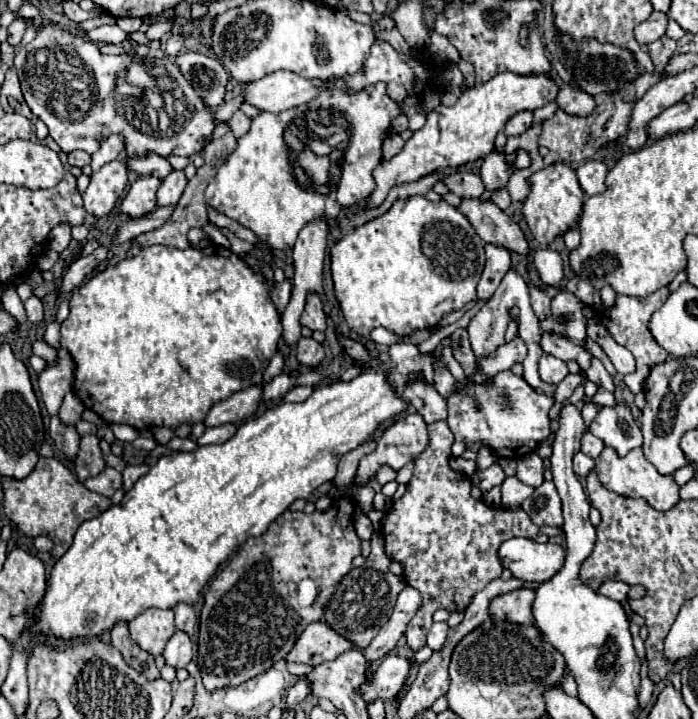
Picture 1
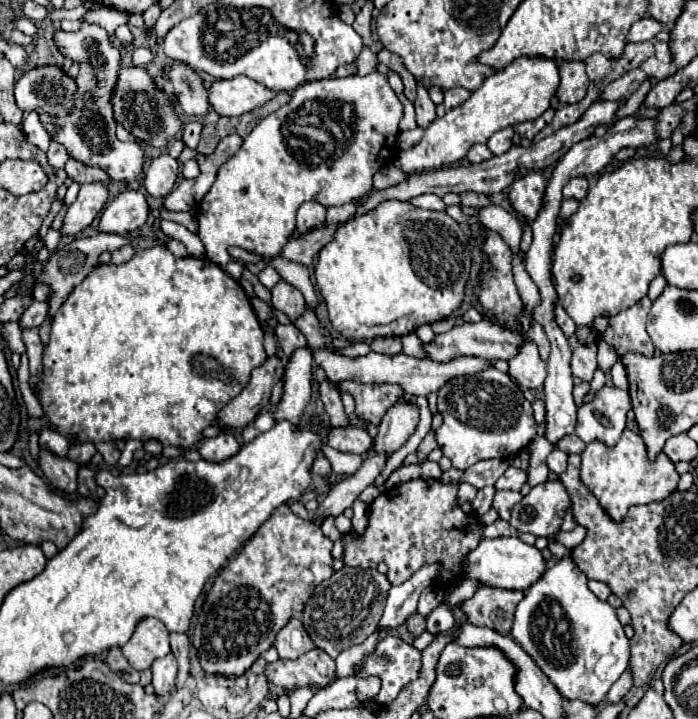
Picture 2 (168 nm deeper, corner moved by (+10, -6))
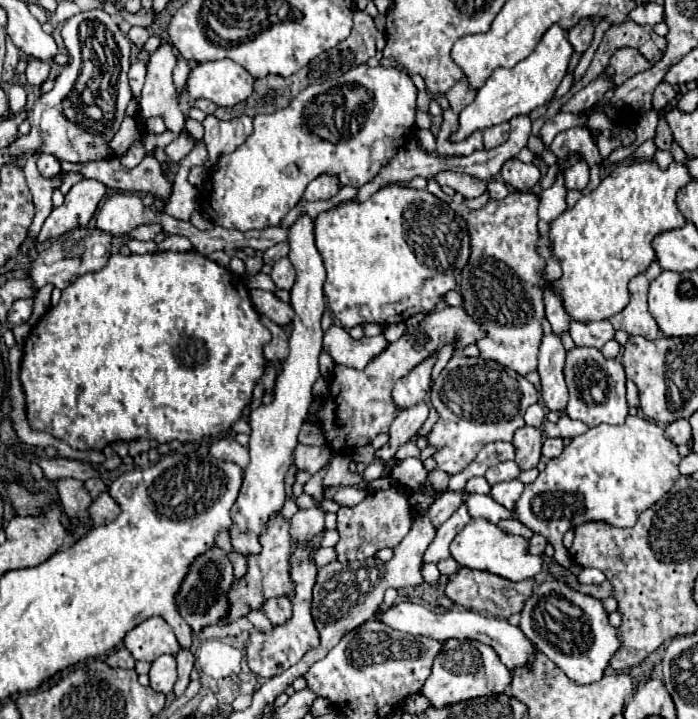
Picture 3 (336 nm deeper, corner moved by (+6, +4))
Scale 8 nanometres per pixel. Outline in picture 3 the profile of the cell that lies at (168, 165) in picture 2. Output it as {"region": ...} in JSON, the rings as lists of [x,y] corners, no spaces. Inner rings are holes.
{"region":[[[183,131],[169,147],[165,147],[165,153],[171,157],[171,161],[173,163],[179,163],[191,149],[195,147],[195,139],[193,139],[193,135],[191,133],[187,133],[187,131]]]}

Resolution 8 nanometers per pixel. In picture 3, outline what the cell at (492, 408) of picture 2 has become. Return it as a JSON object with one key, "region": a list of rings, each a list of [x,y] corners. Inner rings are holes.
{"region":[[[453,355],[431,387],[431,405],[437,409],[439,419],[429,431],[427,439],[429,445],[435,447],[433,459],[437,461],[439,469],[443,469],[449,475],[457,475],[475,459],[475,455],[481,451],[481,445],[487,445],[491,441],[513,441],[515,431],[525,425],[523,421],[525,409],[537,401],[539,401],[539,391],[513,369],[507,369],[495,361],[487,361],[481,357]]]}

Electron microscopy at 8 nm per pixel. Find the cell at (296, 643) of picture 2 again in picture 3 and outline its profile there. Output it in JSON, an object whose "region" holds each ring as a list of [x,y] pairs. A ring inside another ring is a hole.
{"region":[[[271,597],[263,603],[263,613],[269,617],[269,621],[273,625],[281,625],[281,621],[289,619],[291,613],[291,605],[287,597]]]}

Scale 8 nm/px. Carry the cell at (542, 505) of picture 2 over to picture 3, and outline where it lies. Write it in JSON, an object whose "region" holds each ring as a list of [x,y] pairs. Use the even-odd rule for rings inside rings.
{"region":[[[627,417],[623,425],[599,425],[573,437],[563,453],[551,459],[533,483],[525,485],[515,513],[525,527],[543,535],[555,549],[561,549],[561,539],[569,529],[587,521],[633,527],[639,515],[673,487],[679,461],[677,447],[655,421]]]}

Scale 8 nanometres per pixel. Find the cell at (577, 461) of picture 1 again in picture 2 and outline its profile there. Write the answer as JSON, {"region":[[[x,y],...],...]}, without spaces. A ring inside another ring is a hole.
{"region":[[[553,449],[547,457],[547,465],[549,465],[549,471],[553,475],[561,475],[567,471],[567,453],[559,451],[559,449]]]}

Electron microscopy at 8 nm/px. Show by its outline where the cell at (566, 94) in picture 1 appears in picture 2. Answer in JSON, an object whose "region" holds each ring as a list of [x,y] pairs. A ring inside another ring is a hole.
{"region":[[[561,61],[559,75],[561,75],[561,85],[557,89],[559,103],[563,103],[563,105],[579,103],[585,97],[587,85],[589,85],[589,79],[585,75],[585,65]]]}

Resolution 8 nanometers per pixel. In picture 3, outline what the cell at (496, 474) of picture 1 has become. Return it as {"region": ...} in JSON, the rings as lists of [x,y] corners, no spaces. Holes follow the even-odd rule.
{"region":[[[443,493],[431,507],[429,507],[429,519],[433,523],[433,527],[443,525],[451,513],[457,509],[457,505],[461,505],[461,493]]]}

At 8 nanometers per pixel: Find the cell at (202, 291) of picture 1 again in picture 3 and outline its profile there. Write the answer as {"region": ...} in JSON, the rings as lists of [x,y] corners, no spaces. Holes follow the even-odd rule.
{"region":[[[165,251],[165,253],[151,253],[151,255],[119,255],[119,253],[113,253],[109,257],[109,263],[101,269],[101,271],[95,271],[95,273],[87,273],[83,277],[77,277],[71,285],[67,285],[61,293],[61,299],[55,307],[51,307],[43,317],[41,321],[31,329],[31,333],[27,335],[25,343],[23,343],[23,359],[21,359],[21,373],[19,373],[19,379],[21,379],[21,387],[23,387],[23,393],[25,393],[25,401],[27,401],[27,421],[31,425],[33,431],[45,431],[45,433],[51,433],[55,439],[61,439],[65,441],[69,447],[73,449],[95,449],[95,451],[103,451],[105,445],[111,445],[115,441],[135,441],[135,439],[153,439],[157,443],[171,443],[171,441],[181,441],[181,443],[191,443],[191,441],[201,441],[203,437],[217,437],[221,433],[225,433],[237,419],[241,419],[243,415],[243,409],[249,405],[251,401],[251,395],[253,395],[253,389],[257,385],[257,381],[261,379],[263,371],[265,371],[265,357],[263,357],[263,347],[269,343],[269,329],[265,329],[265,325],[259,321],[259,313],[253,309],[253,303],[249,301],[249,291],[243,283],[243,279],[231,271],[227,271],[223,265],[215,263],[215,261],[209,261],[205,259],[201,253],[197,251],[187,251],[187,253],[171,253],[171,251]]]}

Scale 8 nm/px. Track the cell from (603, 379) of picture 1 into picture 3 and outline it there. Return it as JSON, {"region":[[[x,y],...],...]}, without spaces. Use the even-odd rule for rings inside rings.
{"region":[[[595,321],[595,323],[571,323],[571,337],[575,345],[587,345],[587,347],[597,347],[601,349],[609,339],[615,337],[613,325],[605,321]]]}

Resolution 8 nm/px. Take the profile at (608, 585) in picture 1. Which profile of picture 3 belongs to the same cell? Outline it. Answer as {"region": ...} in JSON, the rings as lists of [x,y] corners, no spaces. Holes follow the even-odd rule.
{"region":[[[581,569],[577,579],[587,585],[601,585],[605,581],[605,575],[599,569]]]}

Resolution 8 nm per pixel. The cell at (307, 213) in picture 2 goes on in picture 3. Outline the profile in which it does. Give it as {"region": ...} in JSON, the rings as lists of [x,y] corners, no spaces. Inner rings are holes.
{"region":[[[319,175],[317,179],[313,179],[305,193],[303,193],[303,199],[307,201],[317,201],[317,199],[331,199],[339,193],[339,179],[333,177],[333,175]]]}

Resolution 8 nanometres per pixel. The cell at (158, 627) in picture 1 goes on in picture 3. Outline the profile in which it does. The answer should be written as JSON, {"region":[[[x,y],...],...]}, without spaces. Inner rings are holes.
{"region":[[[151,617],[131,629],[125,637],[125,647],[137,661],[153,663],[159,655],[177,655],[179,643],[171,625],[161,617]]]}

